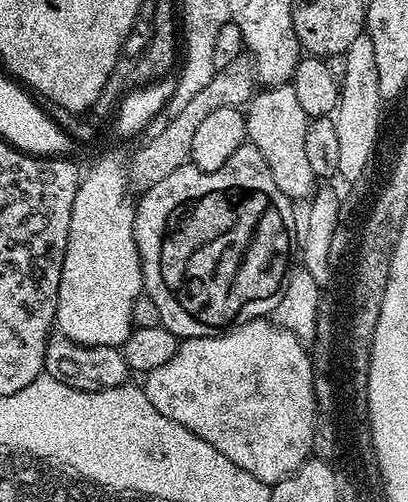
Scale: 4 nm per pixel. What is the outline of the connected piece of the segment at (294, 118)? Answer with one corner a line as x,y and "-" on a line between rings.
280,83
259,90
250,100
244,114
249,146
260,149
260,157
268,161
272,181
276,181
276,189
280,189
280,193
287,195
291,201
308,198
316,186
304,150
304,129
308,116
300,106
300,100
297,99
293,86
290,83

